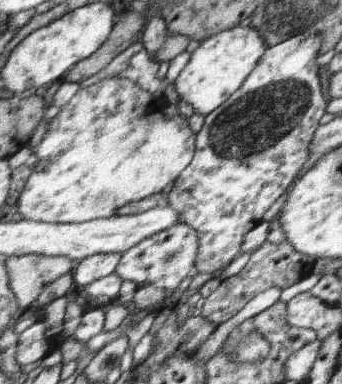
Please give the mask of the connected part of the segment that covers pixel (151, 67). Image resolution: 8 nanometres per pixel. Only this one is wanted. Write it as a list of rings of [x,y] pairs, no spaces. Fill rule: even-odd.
[[[145,48],[129,59],[129,67],[119,71],[115,78],[129,79],[141,89],[156,94],[161,89],[168,71],[168,62],[157,62]]]

